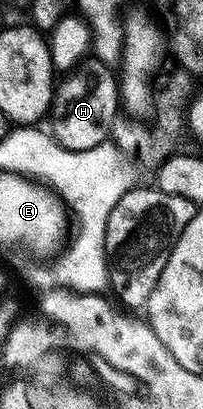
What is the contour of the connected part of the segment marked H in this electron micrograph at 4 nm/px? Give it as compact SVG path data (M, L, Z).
M84 58L67 75L54 88L50 134L66 150L94 150L94 146L111 137L112 127L118 119L116 111L122 108L117 73L98 59Z

